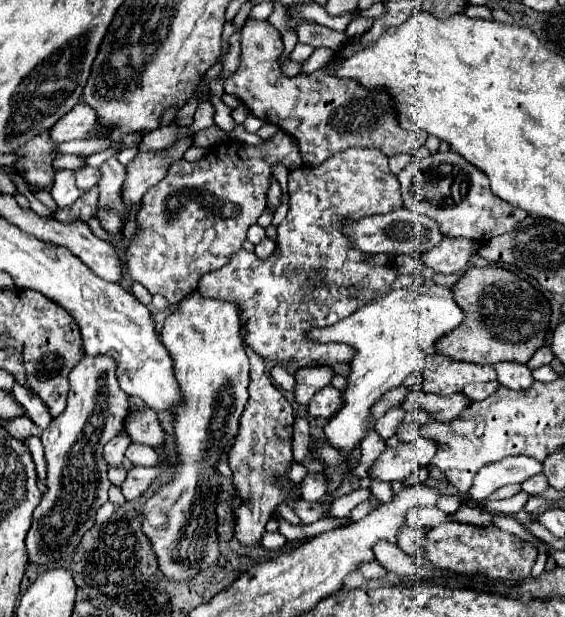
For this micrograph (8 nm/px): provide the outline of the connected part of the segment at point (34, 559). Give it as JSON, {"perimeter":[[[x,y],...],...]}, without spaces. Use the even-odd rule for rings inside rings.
{"perimeter":[[[84,353],[78,365],[68,375],[70,391],[68,391],[68,407],[62,415],[52,419],[50,427],[42,431],[42,445],[48,463],[48,493],[42,497],[40,505],[34,509],[34,521],[26,535],[28,561],[32,565],[56,565],[66,555],[70,555],[80,543],[82,535],[94,525],[96,511],[108,501],[110,483],[106,479],[106,463],[102,457],[104,445],[124,427],[124,419],[128,415],[130,403],[128,395],[120,389],[116,377],[116,361],[110,355],[88,355]]]}

